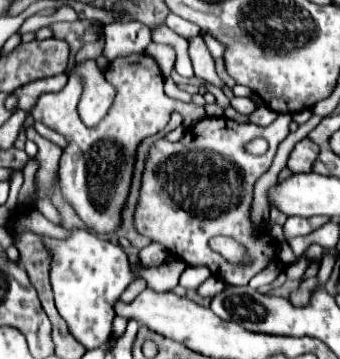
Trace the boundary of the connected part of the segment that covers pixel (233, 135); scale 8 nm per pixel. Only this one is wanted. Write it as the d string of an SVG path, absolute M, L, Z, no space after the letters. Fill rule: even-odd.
M289 113L278 114L269 127L257 127L257 125L239 125L225 117L205 117L195 127L187 129L183 139L177 143L169 143L167 139L161 139L159 143L153 143L149 151L149 159L143 173L143 187L141 187L141 201L135 213L135 227L141 235L149 237L151 241L163 243L171 255L183 259L187 265L203 265L209 267L209 271L225 281L227 285L247 285L253 275L263 271L271 261L277 259L277 241L269 233L255 235L255 227L251 221L251 205L253 205L253 185L255 181L271 167L277 145L289 135L289 123L292 115ZM255 137L265 137L269 143L269 149L265 155L251 155L247 151L247 143ZM215 235L227 235L235 237L241 243L247 245L249 255L253 255L253 263L247 267L235 267L227 263L223 257L219 257L215 251L209 249L207 241Z

